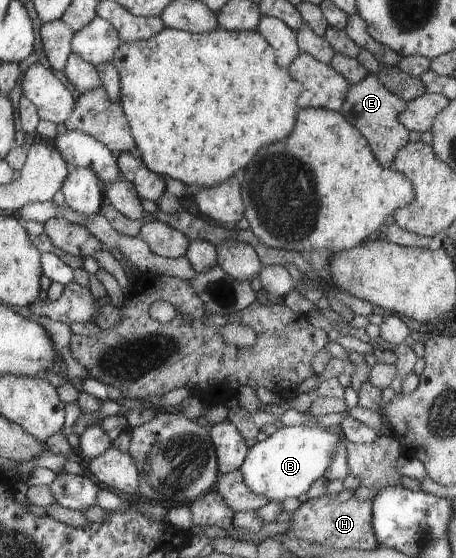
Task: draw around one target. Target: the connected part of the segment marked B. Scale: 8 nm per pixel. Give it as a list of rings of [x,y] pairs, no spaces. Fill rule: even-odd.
[[[320,423],[280,427],[264,441],[255,441],[239,468],[248,488],[271,501],[300,496],[328,470],[341,436]]]

